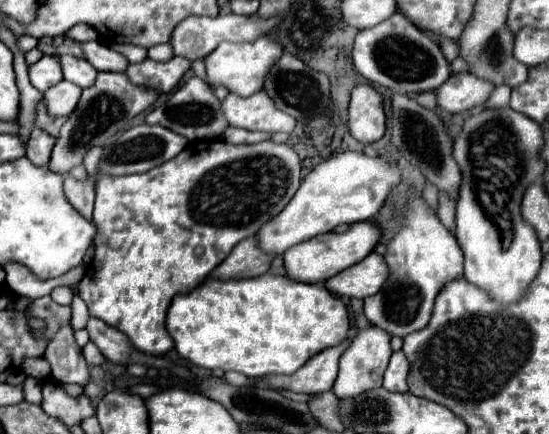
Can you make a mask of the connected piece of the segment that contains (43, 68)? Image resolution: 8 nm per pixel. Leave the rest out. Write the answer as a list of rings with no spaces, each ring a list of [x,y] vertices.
[[[43,55],[37,63],[29,65],[29,79],[31,85],[39,91],[47,91],[51,85],[57,85],[59,79],[63,79],[61,73],[61,65],[57,61],[57,57],[53,55]]]

